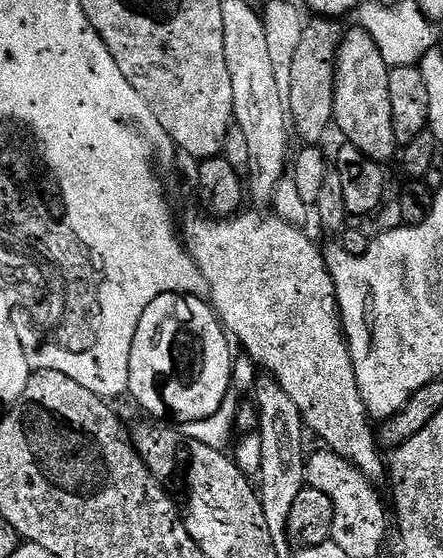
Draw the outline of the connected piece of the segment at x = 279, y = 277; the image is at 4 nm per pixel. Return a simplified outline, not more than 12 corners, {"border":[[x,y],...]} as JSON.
{"border":[[276,215],[195,217],[224,330],[304,426],[385,457],[324,250]]}

